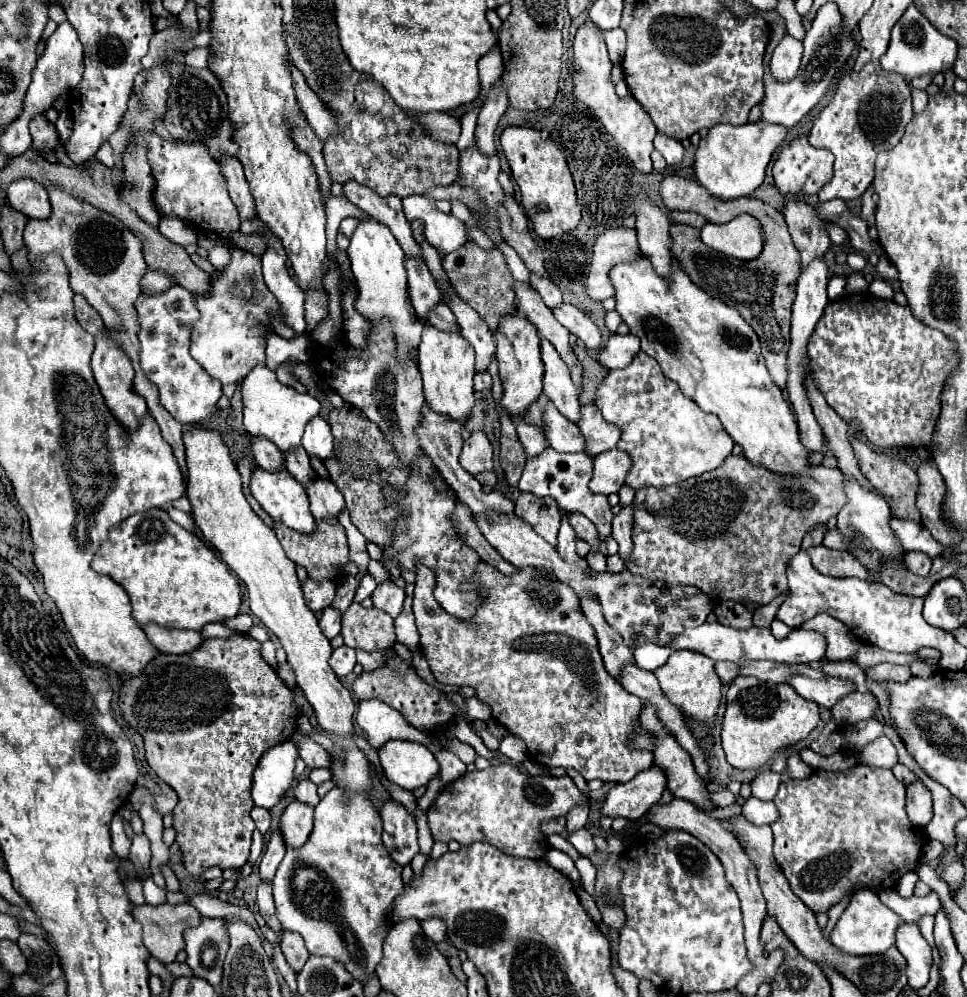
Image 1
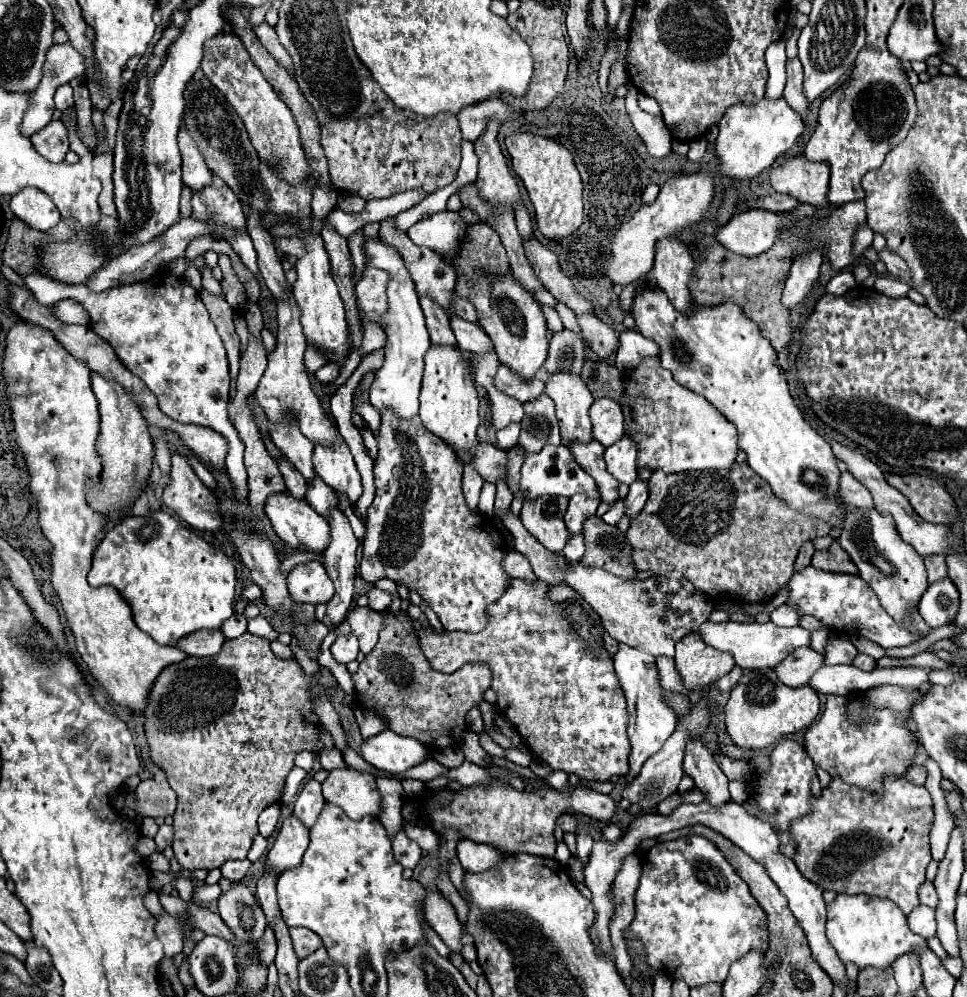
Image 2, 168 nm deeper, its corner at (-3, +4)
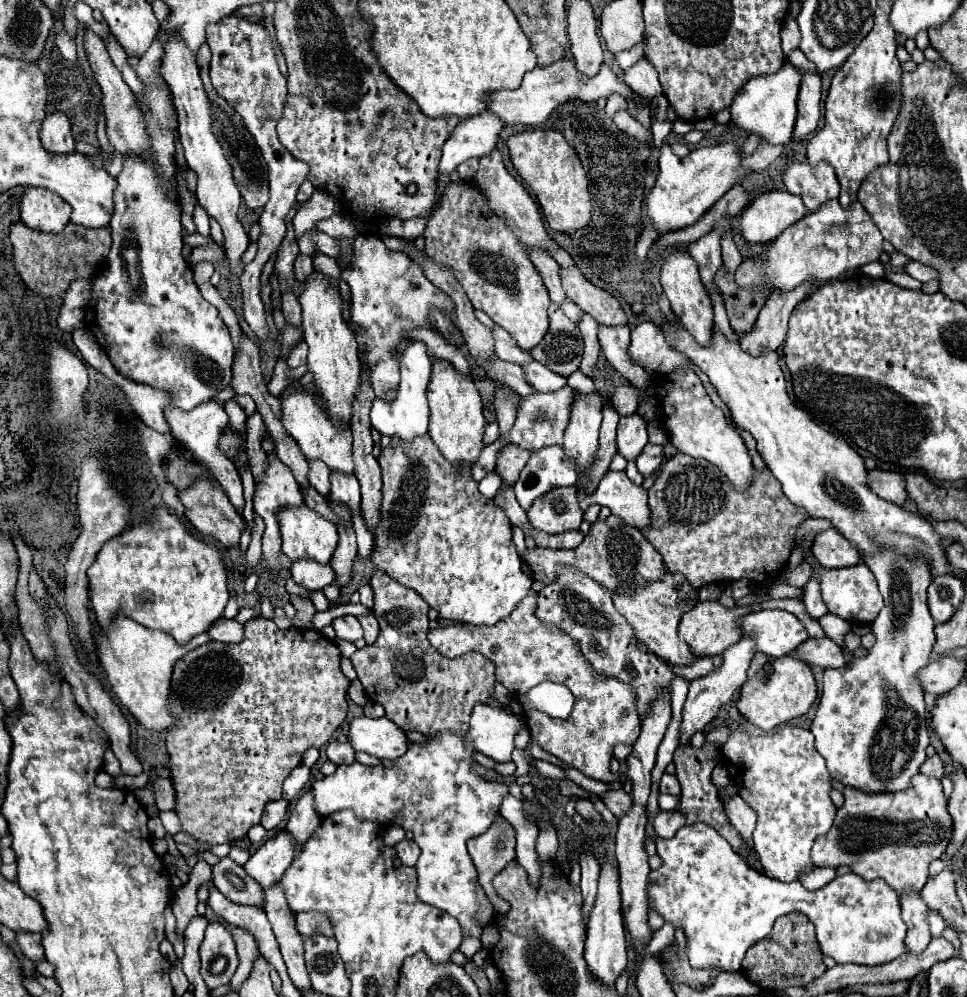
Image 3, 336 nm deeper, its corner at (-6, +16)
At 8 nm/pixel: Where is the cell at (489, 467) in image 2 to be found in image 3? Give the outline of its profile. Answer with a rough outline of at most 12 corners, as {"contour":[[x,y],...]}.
{"contour":[[514,444],[500,450],[496,472],[514,484],[530,452]]}

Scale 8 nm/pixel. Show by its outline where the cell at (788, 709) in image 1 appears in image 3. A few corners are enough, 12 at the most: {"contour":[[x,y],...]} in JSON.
{"contour":[[756,652],[738,710],[772,730],[818,696],[806,662]]}

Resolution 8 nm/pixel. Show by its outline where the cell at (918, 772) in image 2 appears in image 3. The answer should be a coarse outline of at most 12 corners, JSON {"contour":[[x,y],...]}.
{"contour":[[938,756],[926,758],[920,772],[940,780],[944,762]]}

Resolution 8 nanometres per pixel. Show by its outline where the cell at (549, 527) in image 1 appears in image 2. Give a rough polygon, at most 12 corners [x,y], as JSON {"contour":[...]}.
{"contour":[[563,496],[525,500],[523,526],[551,552],[569,538]]}

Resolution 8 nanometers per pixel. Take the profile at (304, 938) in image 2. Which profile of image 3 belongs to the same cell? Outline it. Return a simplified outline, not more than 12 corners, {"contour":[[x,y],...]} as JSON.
{"contour":[[298,912],[296,928],[302,936],[332,936],[324,912]]}

